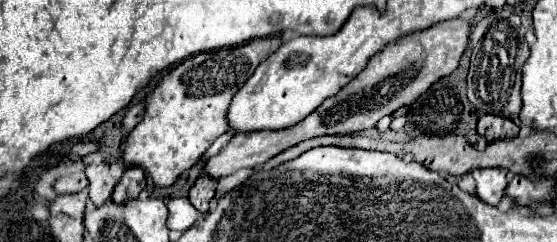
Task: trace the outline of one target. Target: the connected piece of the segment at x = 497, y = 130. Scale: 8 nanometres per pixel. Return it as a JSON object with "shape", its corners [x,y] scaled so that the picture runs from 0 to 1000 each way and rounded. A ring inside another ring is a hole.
{"shape":[[[869,475],[858,492],[858,558],[865,558],[876,591],[894,574],[916,574],[930,558],[930,517],[923,517],[916,492]]]}

